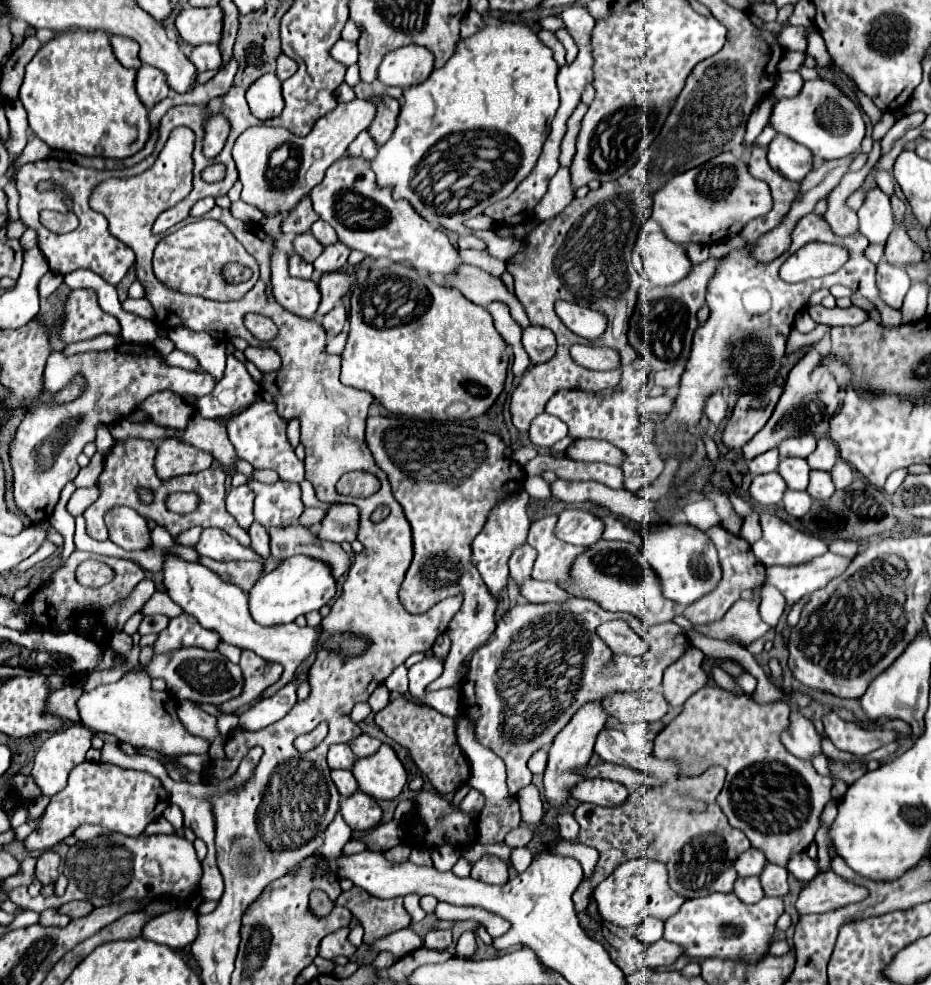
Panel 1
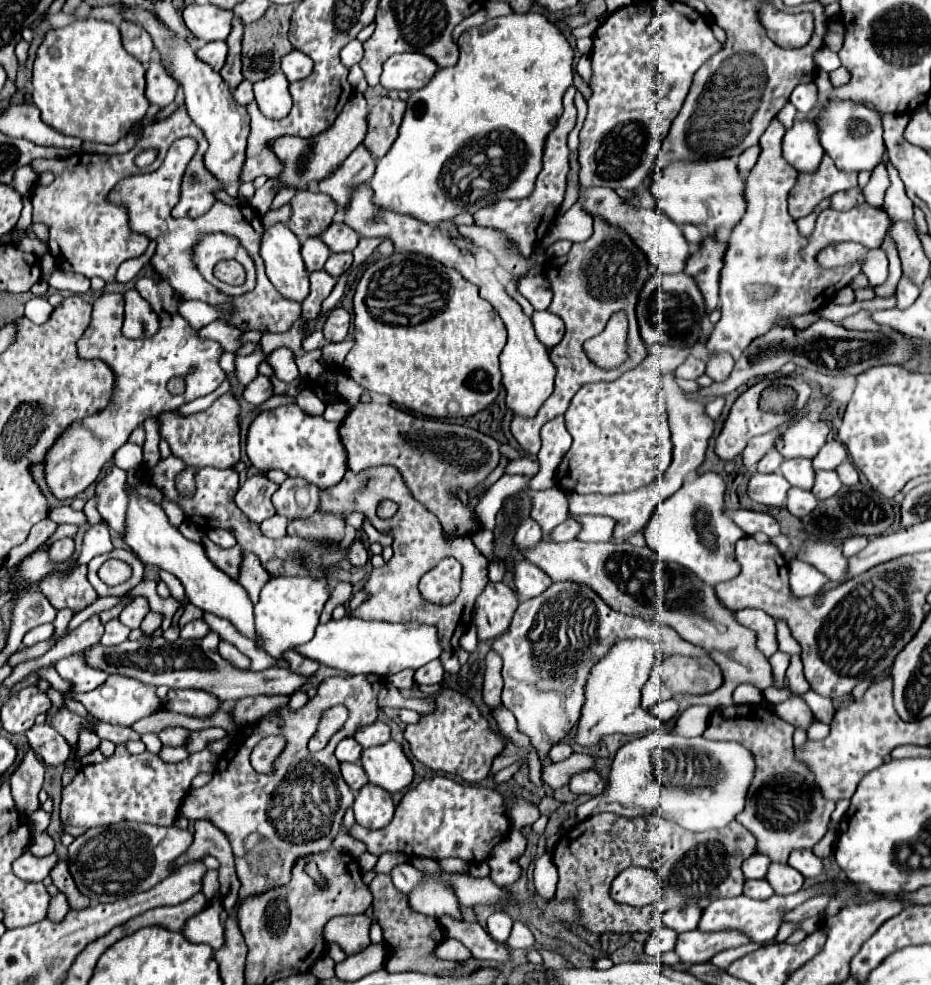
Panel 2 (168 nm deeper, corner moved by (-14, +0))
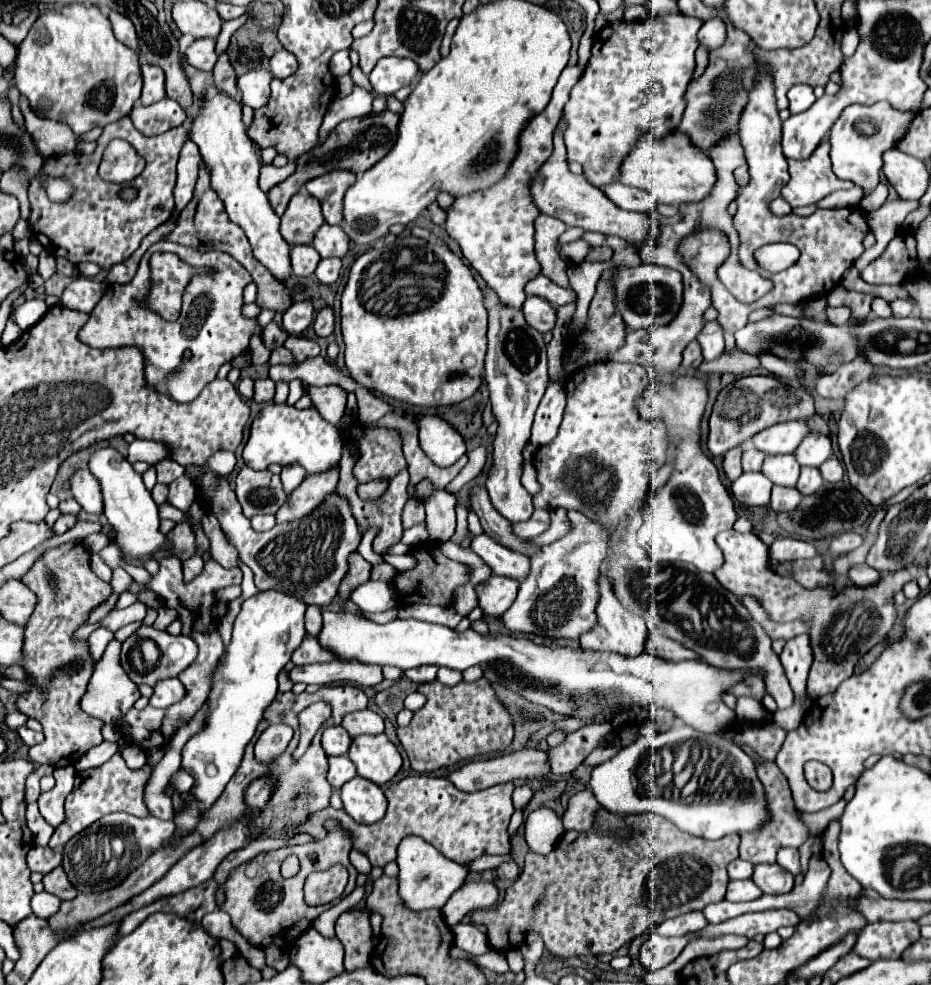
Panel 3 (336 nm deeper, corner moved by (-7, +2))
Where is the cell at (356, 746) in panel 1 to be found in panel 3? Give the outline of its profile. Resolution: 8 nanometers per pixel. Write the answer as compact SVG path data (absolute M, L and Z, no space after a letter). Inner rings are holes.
M359 710L359 712L347 714L341 726L351 734L351 738L361 734L379 734L385 730L383 718L371 710Z

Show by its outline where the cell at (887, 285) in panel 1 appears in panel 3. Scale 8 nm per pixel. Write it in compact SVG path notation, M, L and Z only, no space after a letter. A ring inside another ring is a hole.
M895 300L895 302L891 302L891 310L893 310L893 316L897 316L897 318L909 316L913 310L913 302L911 300Z

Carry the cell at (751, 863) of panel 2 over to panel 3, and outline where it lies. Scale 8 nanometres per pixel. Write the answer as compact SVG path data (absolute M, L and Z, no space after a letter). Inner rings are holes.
M737 858L735 862L729 864L727 870L729 870L729 878L731 878L731 880L745 880L745 878L751 878L751 874L753 874L753 864Z

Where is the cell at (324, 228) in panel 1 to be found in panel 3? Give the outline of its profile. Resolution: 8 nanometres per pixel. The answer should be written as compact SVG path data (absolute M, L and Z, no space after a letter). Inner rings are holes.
M323 224L315 234L313 248L321 254L321 258L331 258L331 256L343 258L347 254L349 242L347 242L347 236L343 234L341 226Z

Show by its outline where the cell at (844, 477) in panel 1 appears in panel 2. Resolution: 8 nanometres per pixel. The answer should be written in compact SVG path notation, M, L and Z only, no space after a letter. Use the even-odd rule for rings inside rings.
M850 460L842 462L842 464L836 468L836 472L838 472L840 480L842 480L846 486L854 486L854 484L860 480L860 476L858 476L858 470L856 470L856 466L854 466Z

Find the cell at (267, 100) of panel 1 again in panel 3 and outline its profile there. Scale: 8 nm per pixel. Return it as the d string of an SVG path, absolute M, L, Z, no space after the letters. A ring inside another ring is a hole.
M253 70L237 78L237 88L241 90L243 104L251 106L253 110L263 108L269 100L269 82L271 82L271 72L269 70Z

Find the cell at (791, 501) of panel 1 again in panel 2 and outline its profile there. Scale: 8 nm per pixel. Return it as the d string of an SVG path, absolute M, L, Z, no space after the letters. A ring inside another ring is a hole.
M790 488L788 502L786 502L786 508L790 510L790 514L802 518L802 516L808 516L816 506L818 506L818 498L810 490Z

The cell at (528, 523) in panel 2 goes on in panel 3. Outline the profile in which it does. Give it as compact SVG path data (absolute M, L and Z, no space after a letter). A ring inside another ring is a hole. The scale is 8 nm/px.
M483 288L483 296L489 310L489 350L485 356L483 376L489 388L493 414L499 422L485 488L489 492L491 504L503 518L507 518L509 522L521 522L531 518L533 514L531 494L521 486L519 478L523 470L521 452L531 436L535 406L539 406L539 398L543 398L543 390L549 384L545 340L543 334L539 334L537 330L529 330L523 312L503 306L491 288Z

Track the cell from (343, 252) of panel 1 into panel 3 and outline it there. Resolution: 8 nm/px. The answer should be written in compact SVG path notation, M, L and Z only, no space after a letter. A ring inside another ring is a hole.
M325 258L319 262L315 276L319 282L323 284L333 284L339 278L339 270L341 270L341 260L339 258Z

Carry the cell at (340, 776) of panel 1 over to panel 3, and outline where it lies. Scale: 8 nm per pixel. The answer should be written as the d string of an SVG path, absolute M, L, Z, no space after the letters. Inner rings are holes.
M329 756L327 782L335 790L339 790L347 780L351 780L351 776L357 776L357 770L355 770L355 764L347 756Z

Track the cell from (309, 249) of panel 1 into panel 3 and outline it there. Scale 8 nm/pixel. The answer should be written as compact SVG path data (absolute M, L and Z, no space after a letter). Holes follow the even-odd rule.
M293 246L291 248L291 270L295 276L307 278L315 272L321 256L313 246Z

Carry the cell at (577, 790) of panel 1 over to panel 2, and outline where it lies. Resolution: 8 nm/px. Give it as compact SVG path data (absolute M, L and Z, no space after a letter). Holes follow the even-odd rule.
M580 772L578 776L572 776L570 790L574 794L588 794L588 796L600 796L606 790L608 782L598 772Z

